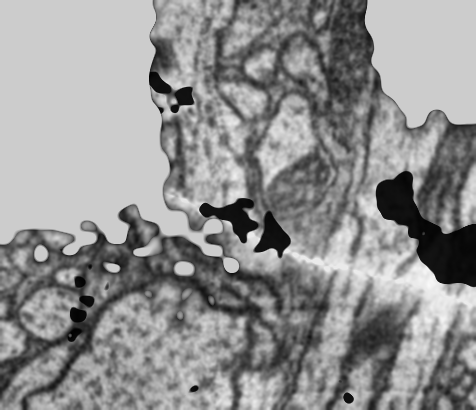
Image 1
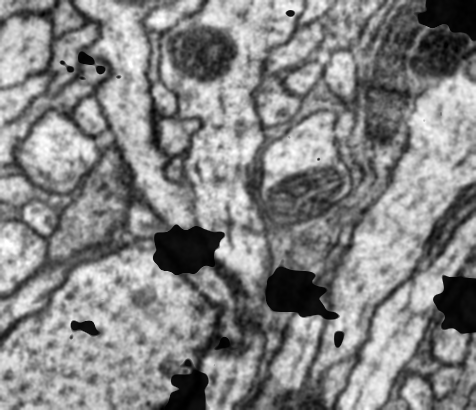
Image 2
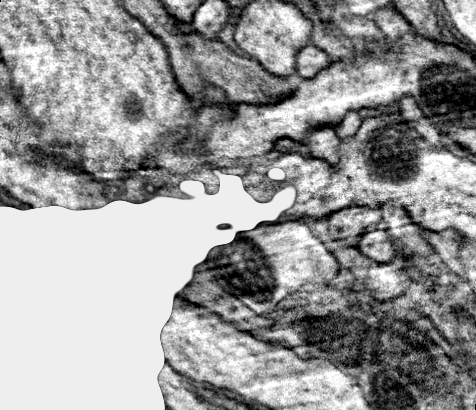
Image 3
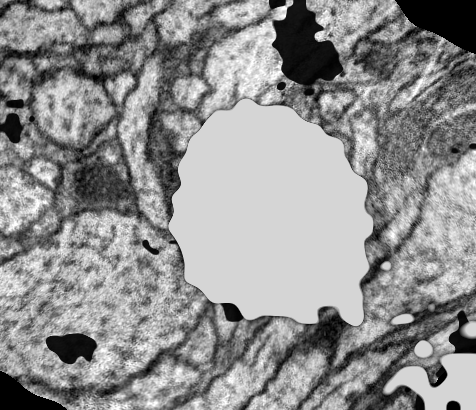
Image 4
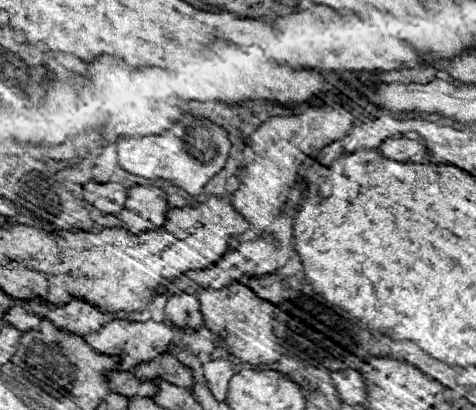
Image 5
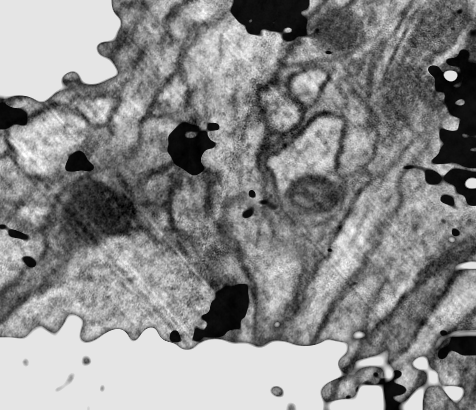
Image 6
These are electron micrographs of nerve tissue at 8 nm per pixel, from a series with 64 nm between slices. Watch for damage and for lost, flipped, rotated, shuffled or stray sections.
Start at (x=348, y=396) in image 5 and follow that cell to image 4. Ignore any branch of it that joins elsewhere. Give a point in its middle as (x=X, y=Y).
(x=45, y=172)

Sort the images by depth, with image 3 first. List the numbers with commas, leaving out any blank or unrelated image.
3, 2, 1, 4, 6, 5

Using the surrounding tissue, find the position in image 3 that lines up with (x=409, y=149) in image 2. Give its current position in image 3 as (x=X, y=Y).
(x=305, y=363)

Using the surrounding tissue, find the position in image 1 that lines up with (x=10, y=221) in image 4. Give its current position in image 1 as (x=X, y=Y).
(x=56, y=334)

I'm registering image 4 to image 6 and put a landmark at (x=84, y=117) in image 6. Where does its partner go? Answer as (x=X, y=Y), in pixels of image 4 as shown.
(x=104, y=89)

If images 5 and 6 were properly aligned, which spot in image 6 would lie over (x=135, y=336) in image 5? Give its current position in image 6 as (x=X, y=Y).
(x=171, y=48)

